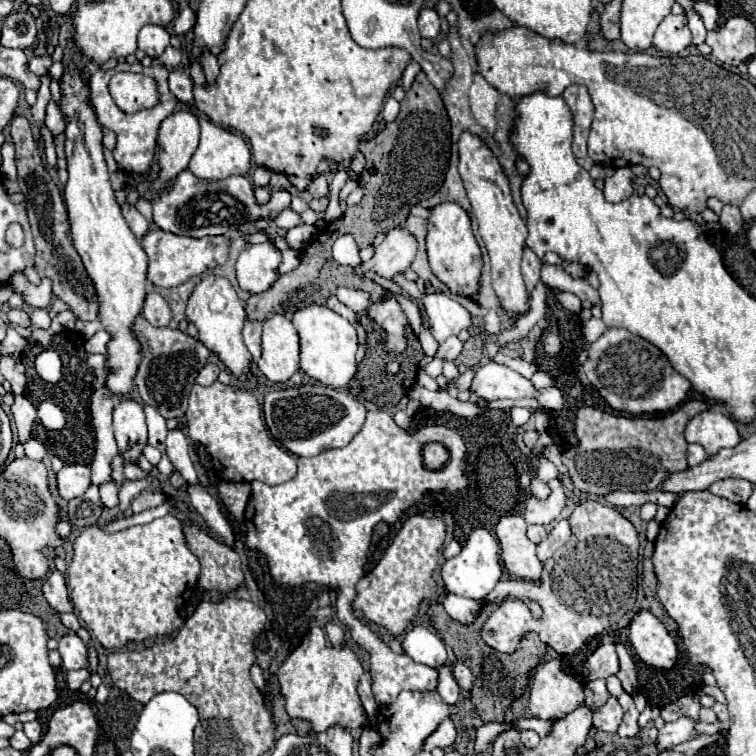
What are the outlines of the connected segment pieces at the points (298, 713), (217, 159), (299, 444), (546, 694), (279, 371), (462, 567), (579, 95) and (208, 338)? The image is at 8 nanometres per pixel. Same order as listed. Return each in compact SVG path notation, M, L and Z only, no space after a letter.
M312 627L296 651L278 669L278 683L286 699L288 715L310 721L316 733L328 731L334 725L340 725L344 729L368 727L368 715L356 693L356 685L362 673L364 669L352 649L344 645L328 647L324 631Z
M200 119L200 145L196 149L196 153L190 159L190 171L198 177L198 179L226 179L230 175L246 175L250 169L250 149L246 145L246 141L242 139L242 135L230 133L218 125L214 125L208 119Z
M302 385L266 393L264 417L272 437L280 441L290 453L312 457L336 447L346 447L364 427L366 407L346 391L338 391L326 385Z
M560 661L538 665L530 677L530 711L538 719L560 719L584 703L584 685L564 677Z
M278 315L264 321L262 333L262 357L256 361L258 369L272 383L286 383L298 371L300 337L290 319L280 315L282 325L278 325Z
M474 529L468 543L464 545L464 549L460 551L460 555L446 559L446 563L442 565L442 579L444 579L444 587L448 593L454 595L466 595L466 597L478 597L482 595L482 599L494 589L494 585L498 583L502 571L500 571L500 557L498 557L498 541L494 541L492 533L488 529Z
M570 85L564 91L564 101L570 107L574 115L574 141L572 141L572 151L576 155L576 161L582 169L590 171L594 167L594 161L588 157L586 151L586 139L590 133L590 123L594 117L594 105L590 101L590 95L584 85Z
M204 275L202 281L194 287L186 303L186 319L198 327L198 339L204 343L212 353L216 353L222 363L240 379L252 377L250 375L250 355L242 341L242 327L246 321L244 303L236 295L236 289L226 277L218 275Z

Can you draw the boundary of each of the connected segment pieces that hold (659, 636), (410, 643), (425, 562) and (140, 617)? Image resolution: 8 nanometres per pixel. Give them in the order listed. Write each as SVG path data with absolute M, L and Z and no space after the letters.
M638 611L632 617L628 627L628 641L636 655L650 667L670 669L678 659L674 639L650 611Z
M414 625L404 633L402 649L416 663L424 663L428 667L440 667L448 661L448 651L444 641L434 635L426 625Z
M422 515L408 517L378 565L360 579L353 608L362 611L368 621L384 625L390 635L402 635L406 625L414 619L420 601L432 597L436 589L432 581L432 571L436 569L438 551L444 543L444 537L446 527L440 519Z
M176 509L148 525L118 533L104 533L96 525L86 527L72 547L74 555L66 569L70 601L104 649L116 651L130 643L170 635L184 625L178 611L196 589L200 561L188 549Z

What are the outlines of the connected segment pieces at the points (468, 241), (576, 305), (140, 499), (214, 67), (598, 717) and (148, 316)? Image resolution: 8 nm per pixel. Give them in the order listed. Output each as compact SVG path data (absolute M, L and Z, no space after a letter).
M440 203L434 209L430 209L430 217L426 219L426 231L428 231L426 251L434 275L442 283L446 283L452 293L472 297L478 291L482 257L480 257L478 243L472 235L468 213L458 203Z
M556 293L556 297L558 297L558 301L560 301L568 311L572 311L572 313L580 313L580 311L582 311L582 301L580 301L576 295L572 295L572 293Z
M140 493L140 495L132 501L132 511L134 511L134 513L142 513L144 509L162 505L162 501L166 501L166 495L162 495L162 493Z
M202 51L200 61L202 61L202 69L204 69L204 73L206 73L206 79L208 79L210 83L214 83L216 75L218 75L218 61L216 61L216 57L214 57L210 51Z
M610 697L608 703L594 713L594 727L608 733L616 733L622 723L622 717L624 717L624 709L620 707L616 697Z
M156 291L146 295L144 307L142 307L142 315L154 327L166 327L170 323L170 319L172 319L170 317L170 307L162 299L162 295L156 293Z

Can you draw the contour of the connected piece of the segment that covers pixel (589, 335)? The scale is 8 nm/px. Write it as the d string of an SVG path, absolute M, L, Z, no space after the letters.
M591 318L582 323L582 335L585 343L590 344L598 339L607 327L602 320Z

